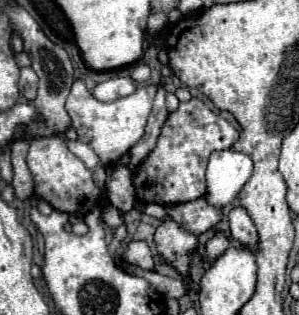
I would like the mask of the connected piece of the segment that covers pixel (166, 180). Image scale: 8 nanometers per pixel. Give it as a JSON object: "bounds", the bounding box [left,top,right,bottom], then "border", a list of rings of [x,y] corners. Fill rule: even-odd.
{"bounds":[134,98,238,204],"border":[[[192,98],[190,102],[180,102],[178,110],[174,110],[160,136],[156,148],[150,156],[136,168],[134,188],[136,198],[140,202],[158,202],[158,204],[174,204],[174,202],[190,202],[194,198],[204,196],[206,192],[206,162],[214,150],[226,150],[238,140],[236,128],[212,112],[204,102]]]}

